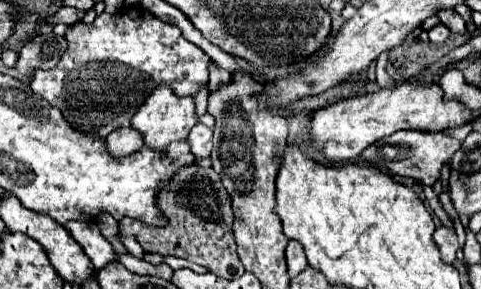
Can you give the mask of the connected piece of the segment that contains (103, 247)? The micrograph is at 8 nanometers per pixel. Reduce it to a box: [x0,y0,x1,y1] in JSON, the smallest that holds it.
[64,222,116,270]

